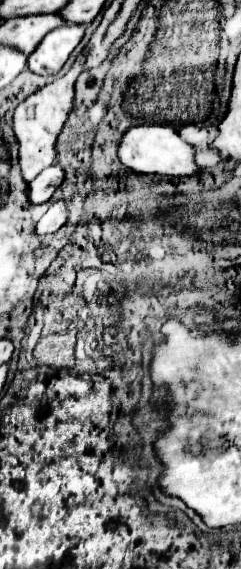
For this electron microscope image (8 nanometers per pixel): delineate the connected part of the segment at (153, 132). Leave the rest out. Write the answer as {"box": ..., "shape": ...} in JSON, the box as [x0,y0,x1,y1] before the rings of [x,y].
{"box":[118,124,204,178],"shape":[[[172,124],[134,126],[122,136],[120,148],[118,148],[118,156],[124,166],[128,166],[136,172],[142,172],[142,174],[160,174],[160,176],[176,176],[176,178],[198,176],[204,172],[196,164],[194,154],[196,154],[194,148],[180,138],[180,134],[176,132],[176,128]]]}

